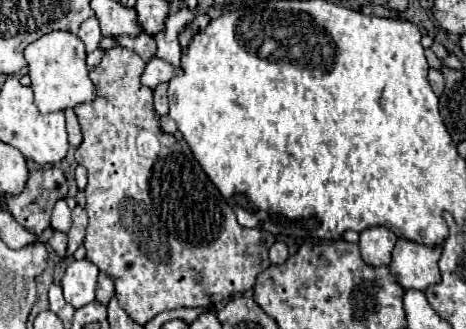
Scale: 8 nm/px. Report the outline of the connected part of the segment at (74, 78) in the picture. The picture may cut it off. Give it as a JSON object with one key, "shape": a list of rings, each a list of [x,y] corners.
{"shape":[[[51,31],[41,39],[33,41],[25,49],[25,59],[29,65],[31,89],[35,93],[35,105],[41,113],[65,111],[75,105],[93,101],[95,85],[89,79],[89,69],[85,65],[85,45],[81,39],[69,31]]]}

